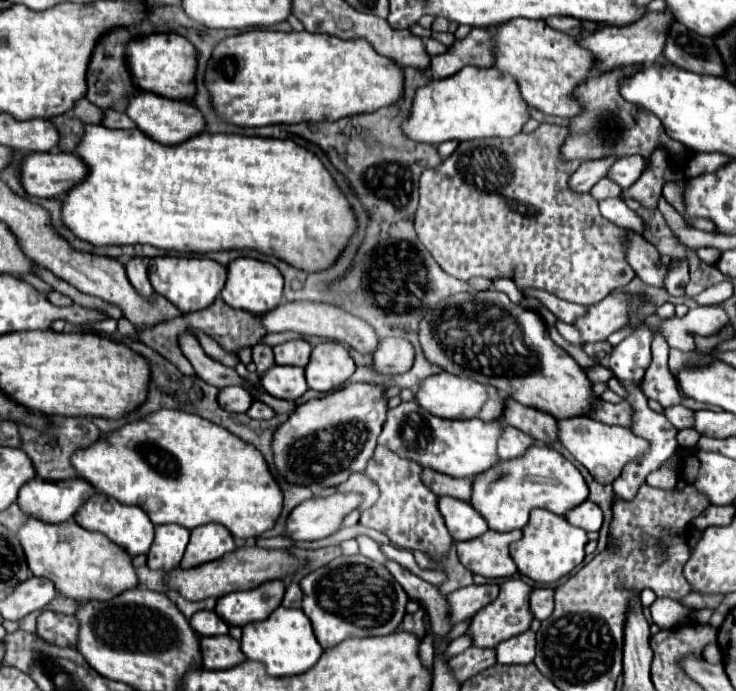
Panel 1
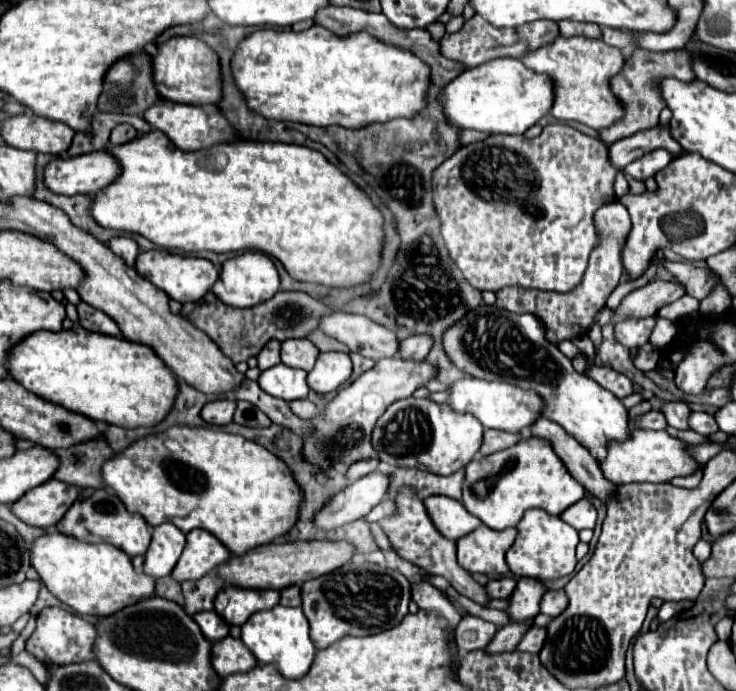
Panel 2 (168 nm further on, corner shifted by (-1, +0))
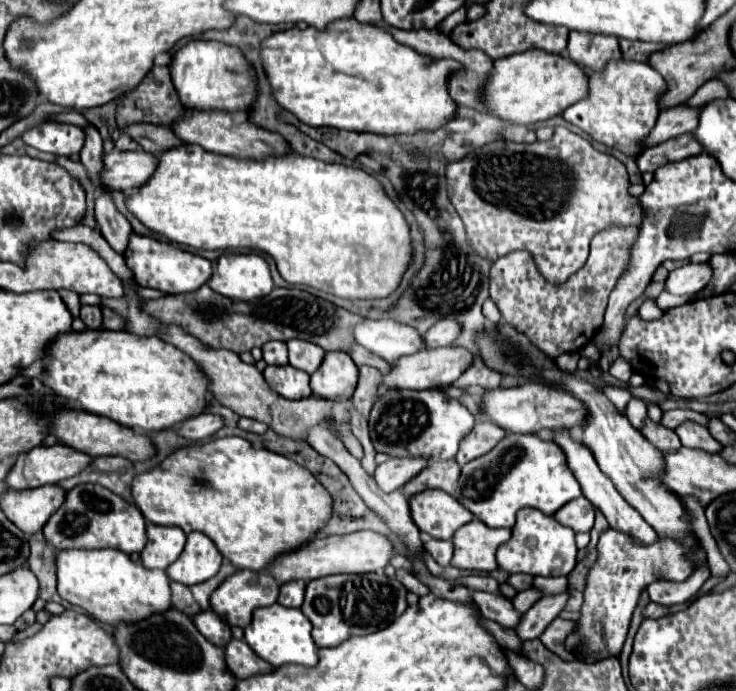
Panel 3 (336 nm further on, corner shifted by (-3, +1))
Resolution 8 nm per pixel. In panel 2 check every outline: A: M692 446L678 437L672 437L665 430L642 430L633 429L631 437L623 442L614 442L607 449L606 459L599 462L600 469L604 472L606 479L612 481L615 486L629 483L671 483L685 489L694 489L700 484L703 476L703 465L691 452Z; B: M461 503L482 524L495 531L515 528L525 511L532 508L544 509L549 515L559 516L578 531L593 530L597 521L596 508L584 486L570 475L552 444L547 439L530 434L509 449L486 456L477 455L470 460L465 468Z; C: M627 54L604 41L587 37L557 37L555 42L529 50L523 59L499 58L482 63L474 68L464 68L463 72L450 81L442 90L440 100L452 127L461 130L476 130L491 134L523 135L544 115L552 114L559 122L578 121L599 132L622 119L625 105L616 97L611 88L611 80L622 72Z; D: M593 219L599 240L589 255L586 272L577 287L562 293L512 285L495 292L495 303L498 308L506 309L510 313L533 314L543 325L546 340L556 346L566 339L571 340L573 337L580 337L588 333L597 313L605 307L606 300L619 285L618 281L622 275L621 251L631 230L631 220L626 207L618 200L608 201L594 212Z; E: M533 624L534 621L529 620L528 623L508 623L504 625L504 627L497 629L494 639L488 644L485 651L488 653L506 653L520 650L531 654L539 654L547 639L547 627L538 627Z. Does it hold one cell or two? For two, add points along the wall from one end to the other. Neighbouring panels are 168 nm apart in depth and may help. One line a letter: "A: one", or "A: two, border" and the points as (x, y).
A: two, border (701, 469), (696, 469), (685, 476), (675, 476), (669, 482)
B: two, border (587, 495), (576, 500), (558, 515)
C: two, border (521, 60), (528, 68), (535, 72), (541, 72), (550, 78), (554, 95), (549, 113)
D: one
E: two, border (533, 625), (521, 636), (516, 646), (517, 649)

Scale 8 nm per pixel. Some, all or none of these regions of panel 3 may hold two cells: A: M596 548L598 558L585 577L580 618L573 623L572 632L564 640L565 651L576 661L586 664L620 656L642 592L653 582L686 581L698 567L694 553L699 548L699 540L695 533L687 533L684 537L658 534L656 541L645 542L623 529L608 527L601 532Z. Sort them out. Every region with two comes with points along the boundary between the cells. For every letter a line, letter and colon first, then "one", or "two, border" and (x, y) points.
A: one

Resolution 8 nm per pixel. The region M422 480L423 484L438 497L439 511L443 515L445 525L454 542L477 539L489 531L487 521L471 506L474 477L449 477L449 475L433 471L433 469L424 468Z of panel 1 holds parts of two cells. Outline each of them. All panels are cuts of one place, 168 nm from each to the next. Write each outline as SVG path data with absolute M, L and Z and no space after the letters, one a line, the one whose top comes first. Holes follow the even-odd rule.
M424 468L423 484L431 489L436 497L453 497L457 500L471 502L474 477L449 477L444 473Z
M439 497L438 508L454 542L477 539L489 531L487 521L471 506L471 502Z

